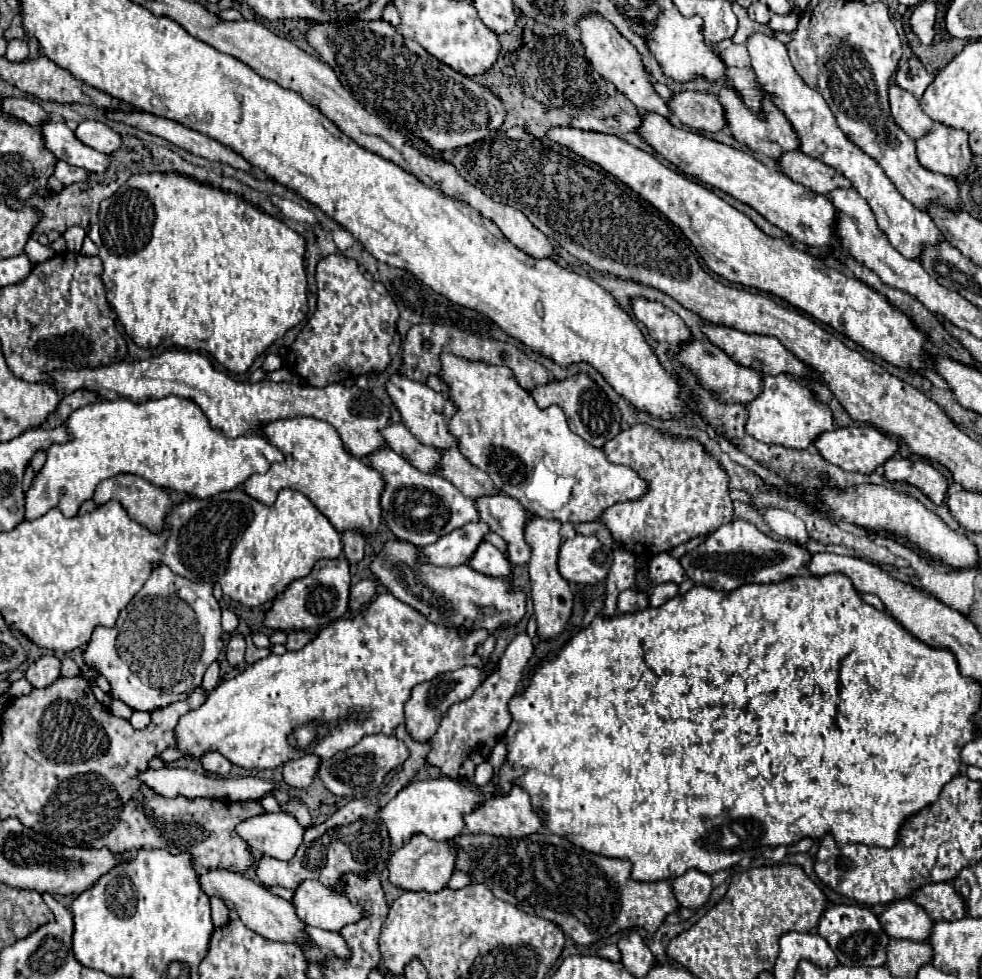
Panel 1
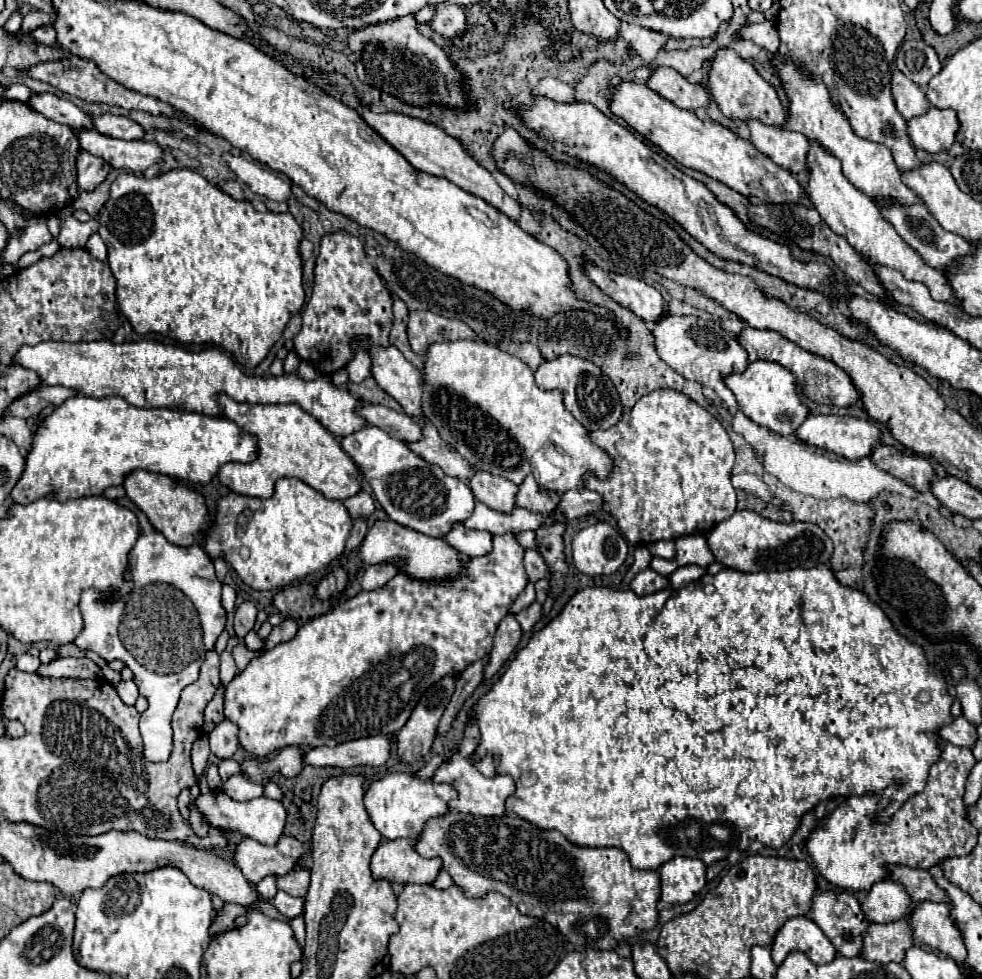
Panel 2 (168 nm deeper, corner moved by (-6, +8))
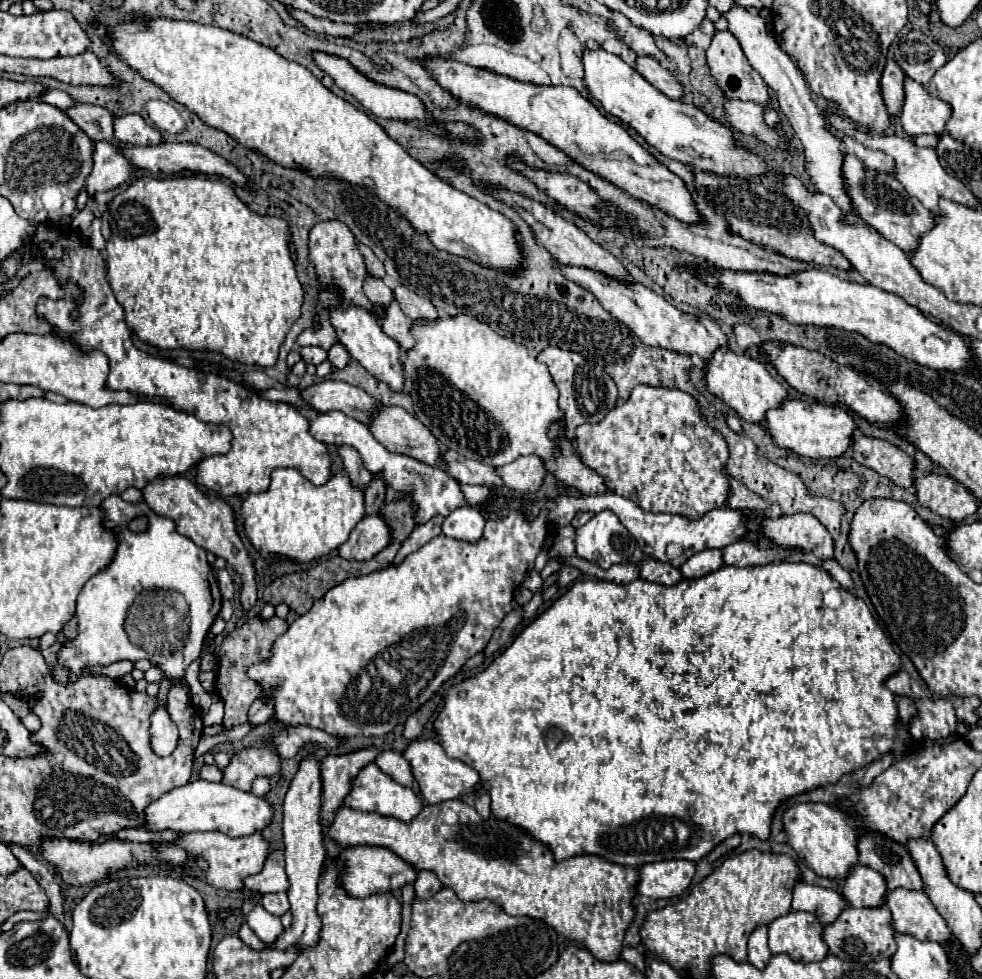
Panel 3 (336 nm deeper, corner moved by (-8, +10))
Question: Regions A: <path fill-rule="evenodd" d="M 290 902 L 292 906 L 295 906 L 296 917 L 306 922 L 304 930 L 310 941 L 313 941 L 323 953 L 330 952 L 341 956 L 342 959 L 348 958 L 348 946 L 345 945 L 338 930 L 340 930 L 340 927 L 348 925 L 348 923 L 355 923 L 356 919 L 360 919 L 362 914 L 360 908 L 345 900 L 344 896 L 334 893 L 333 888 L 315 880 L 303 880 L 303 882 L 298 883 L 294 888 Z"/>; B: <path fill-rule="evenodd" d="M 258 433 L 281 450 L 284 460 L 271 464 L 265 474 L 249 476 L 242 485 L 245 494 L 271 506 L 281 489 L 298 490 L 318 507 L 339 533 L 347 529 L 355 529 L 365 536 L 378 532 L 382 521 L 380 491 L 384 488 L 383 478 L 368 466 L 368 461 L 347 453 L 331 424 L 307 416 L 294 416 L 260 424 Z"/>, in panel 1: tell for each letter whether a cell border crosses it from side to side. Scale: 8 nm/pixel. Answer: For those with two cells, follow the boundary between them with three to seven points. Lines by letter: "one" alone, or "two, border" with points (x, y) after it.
A: two, border (306, 925), (310, 924), (328, 931), (337, 932)
B: one

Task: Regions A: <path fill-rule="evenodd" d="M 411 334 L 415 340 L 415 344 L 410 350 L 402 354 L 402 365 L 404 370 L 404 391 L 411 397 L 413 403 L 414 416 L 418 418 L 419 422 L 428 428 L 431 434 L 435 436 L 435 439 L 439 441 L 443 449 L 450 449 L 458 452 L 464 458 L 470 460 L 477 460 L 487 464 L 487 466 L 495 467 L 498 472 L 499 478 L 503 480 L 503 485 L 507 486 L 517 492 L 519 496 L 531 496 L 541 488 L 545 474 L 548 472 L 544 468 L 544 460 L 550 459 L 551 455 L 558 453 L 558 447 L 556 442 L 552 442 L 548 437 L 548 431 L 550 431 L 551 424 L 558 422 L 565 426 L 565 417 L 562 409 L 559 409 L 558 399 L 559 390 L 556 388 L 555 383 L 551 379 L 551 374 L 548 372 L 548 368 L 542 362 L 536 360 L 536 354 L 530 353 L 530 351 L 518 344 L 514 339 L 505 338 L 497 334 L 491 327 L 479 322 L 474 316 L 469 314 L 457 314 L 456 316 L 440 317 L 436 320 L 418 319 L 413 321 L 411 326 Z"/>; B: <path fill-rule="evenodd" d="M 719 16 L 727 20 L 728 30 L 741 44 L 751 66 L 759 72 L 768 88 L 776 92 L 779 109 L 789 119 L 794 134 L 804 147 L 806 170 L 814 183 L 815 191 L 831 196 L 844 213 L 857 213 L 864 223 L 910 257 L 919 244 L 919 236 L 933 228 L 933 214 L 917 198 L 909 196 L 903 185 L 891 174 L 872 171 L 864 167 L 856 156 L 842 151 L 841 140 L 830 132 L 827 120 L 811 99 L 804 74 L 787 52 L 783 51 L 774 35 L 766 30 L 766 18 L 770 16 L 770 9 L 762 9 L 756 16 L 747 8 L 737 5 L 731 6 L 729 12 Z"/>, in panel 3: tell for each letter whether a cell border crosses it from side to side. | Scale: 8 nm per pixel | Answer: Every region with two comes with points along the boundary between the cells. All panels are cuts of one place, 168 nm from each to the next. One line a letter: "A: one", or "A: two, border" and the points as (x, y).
A: two, border (543, 461), (536, 454), (520, 454), (508, 463), (495, 468)
B: two, border (844, 152), (840, 172), (845, 192), (855, 212)

